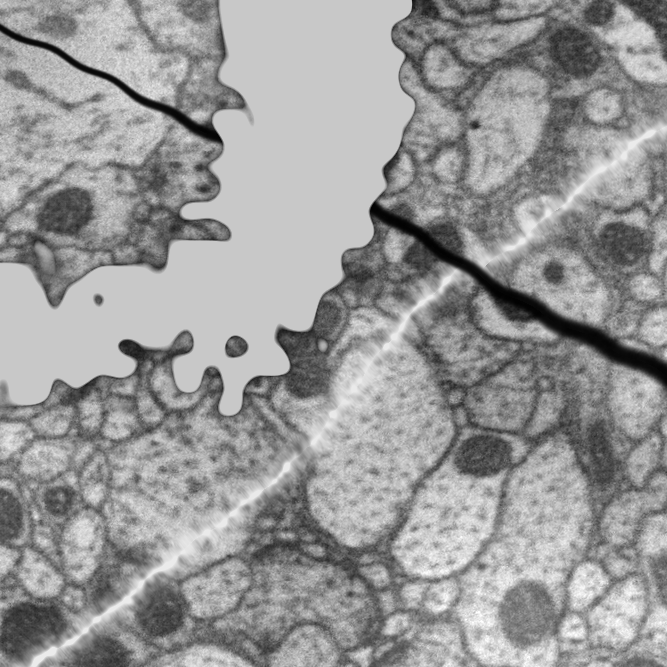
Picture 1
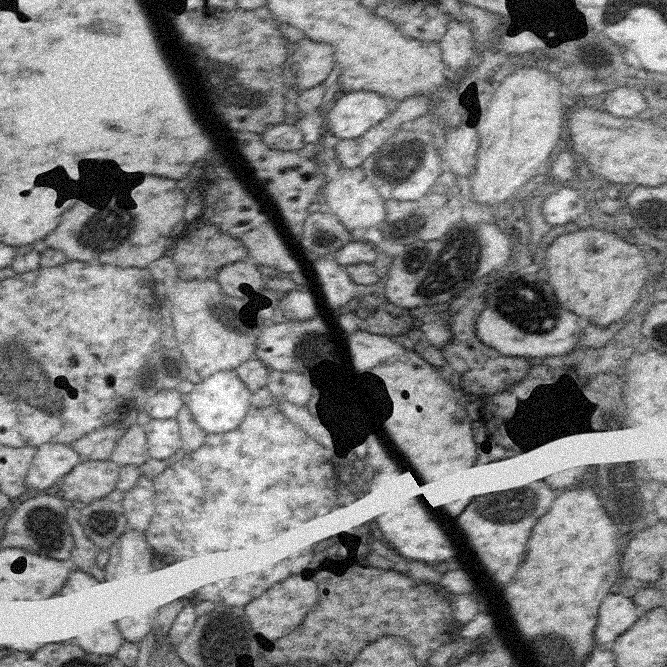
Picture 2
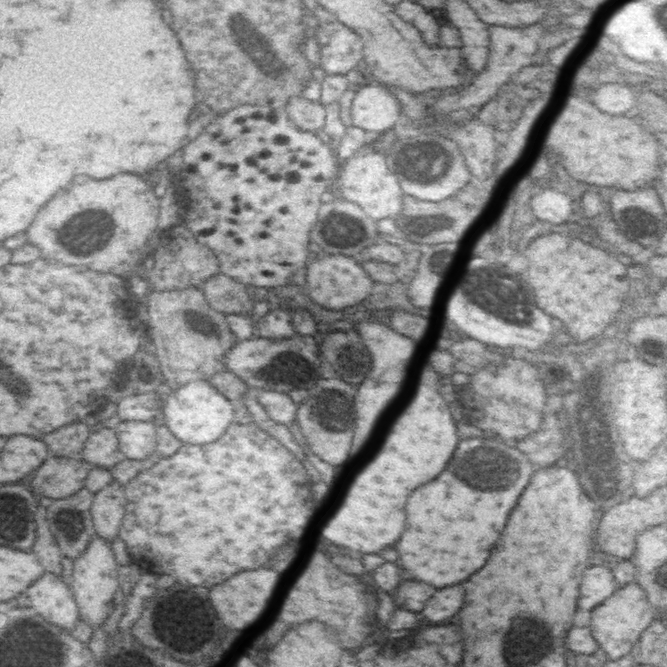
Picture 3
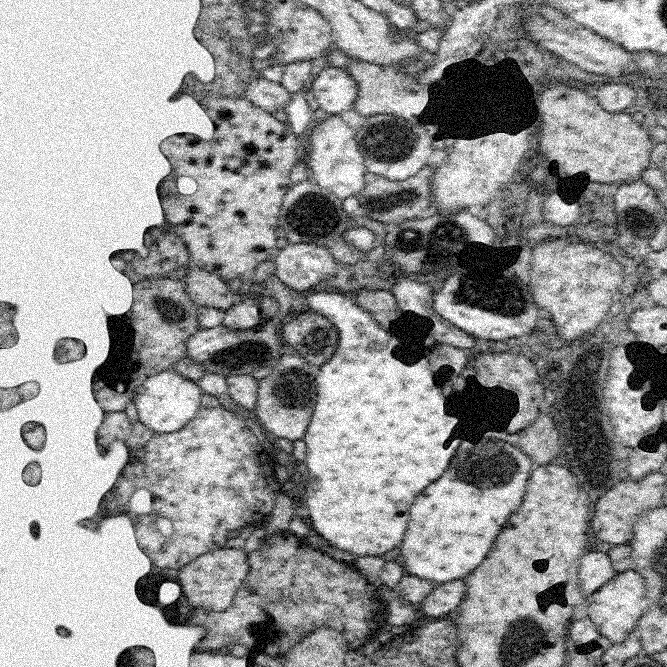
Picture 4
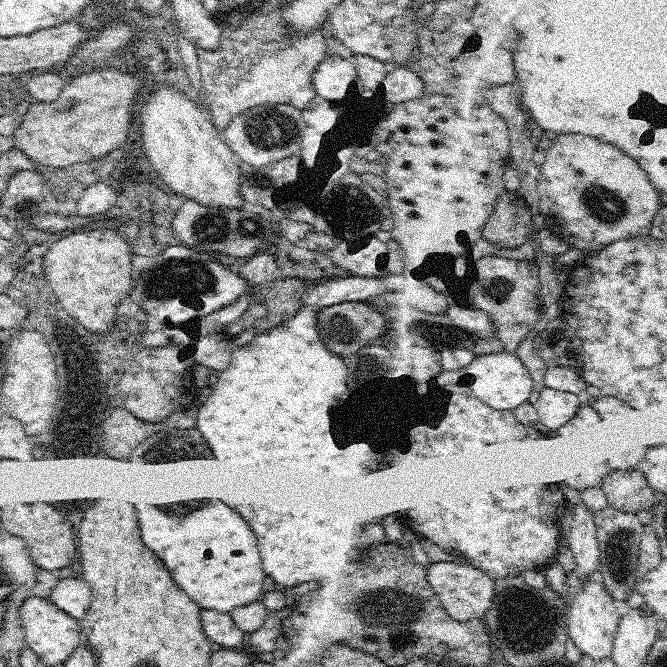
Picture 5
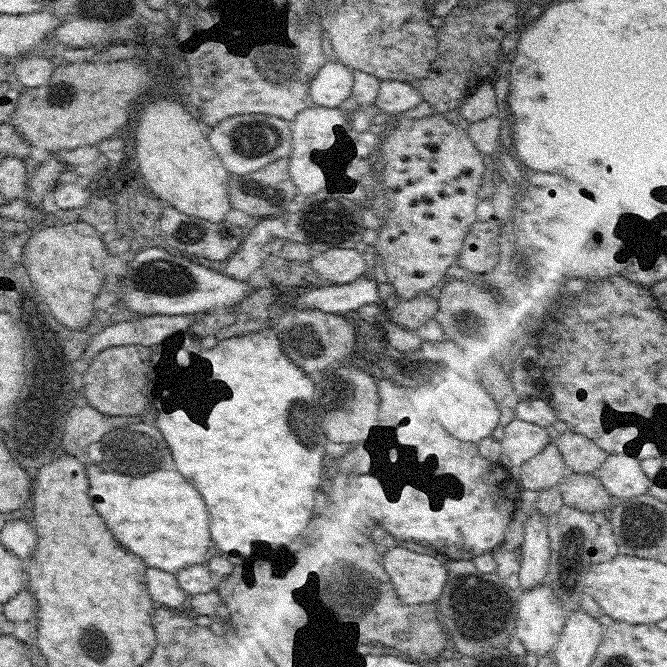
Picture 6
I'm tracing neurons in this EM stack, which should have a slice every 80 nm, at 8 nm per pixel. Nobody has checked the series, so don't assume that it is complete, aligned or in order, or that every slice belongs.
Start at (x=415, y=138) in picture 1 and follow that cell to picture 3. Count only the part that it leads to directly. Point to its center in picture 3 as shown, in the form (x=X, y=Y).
(x=393, y=52)

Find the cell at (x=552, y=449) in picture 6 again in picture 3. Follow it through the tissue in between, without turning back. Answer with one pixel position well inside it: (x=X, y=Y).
(x=101, y=450)

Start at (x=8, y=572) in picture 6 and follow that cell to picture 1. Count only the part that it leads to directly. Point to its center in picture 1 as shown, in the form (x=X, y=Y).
(x=614, y=624)

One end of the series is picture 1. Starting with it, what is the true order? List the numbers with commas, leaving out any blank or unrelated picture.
1, 2, 3, 4, 5, 6

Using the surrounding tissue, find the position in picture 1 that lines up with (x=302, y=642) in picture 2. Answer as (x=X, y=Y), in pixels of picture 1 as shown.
(x=234, y=621)

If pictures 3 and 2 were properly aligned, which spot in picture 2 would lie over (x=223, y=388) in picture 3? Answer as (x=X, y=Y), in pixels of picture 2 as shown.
(x=242, y=376)

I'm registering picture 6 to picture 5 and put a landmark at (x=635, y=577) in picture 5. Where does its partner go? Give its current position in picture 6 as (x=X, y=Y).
(x=585, y=570)

